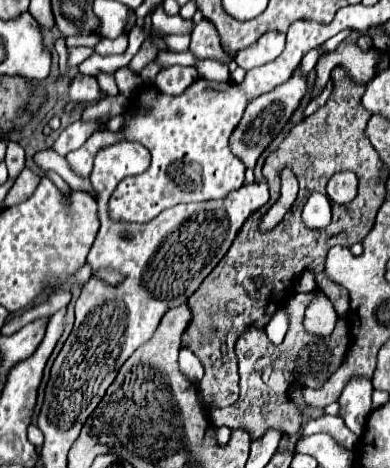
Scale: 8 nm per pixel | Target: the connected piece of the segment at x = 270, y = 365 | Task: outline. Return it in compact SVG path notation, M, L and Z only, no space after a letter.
M296 293L296 301L290 303L290 317L298 317L298 321L292 321L294 325L298 325L298 329L292 327L290 331L298 331L298 335L290 335L280 345L274 345L264 329L256 327L251 327L236 341L236 359L240 369L240 399L224 409L212 407L212 425L242 427L250 433L252 439L258 439L270 427L288 435L300 431L302 413L298 413L298 403L292 397L294 387L298 385L294 381L300 381L300 387L320 387L342 365L348 351L348 329L342 319L338 319L332 337L316 337L304 329L304 311L312 299L314 293Z

